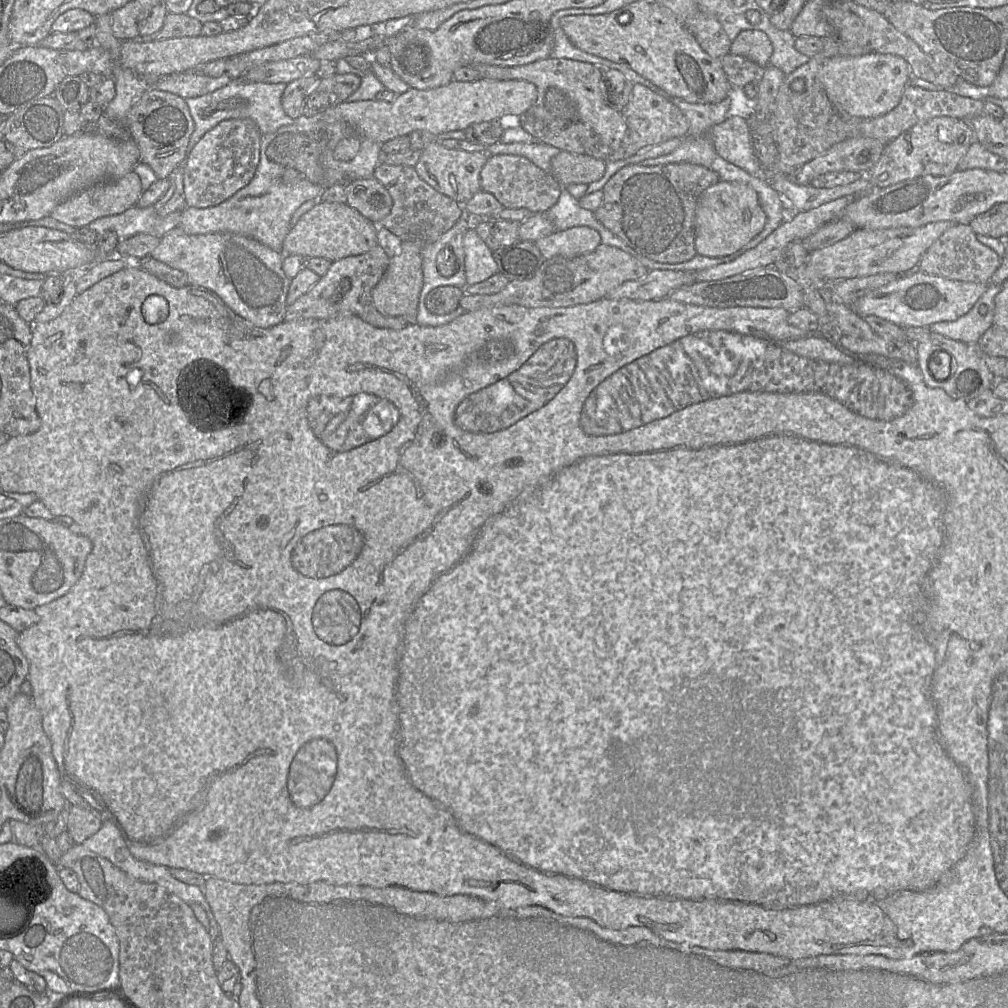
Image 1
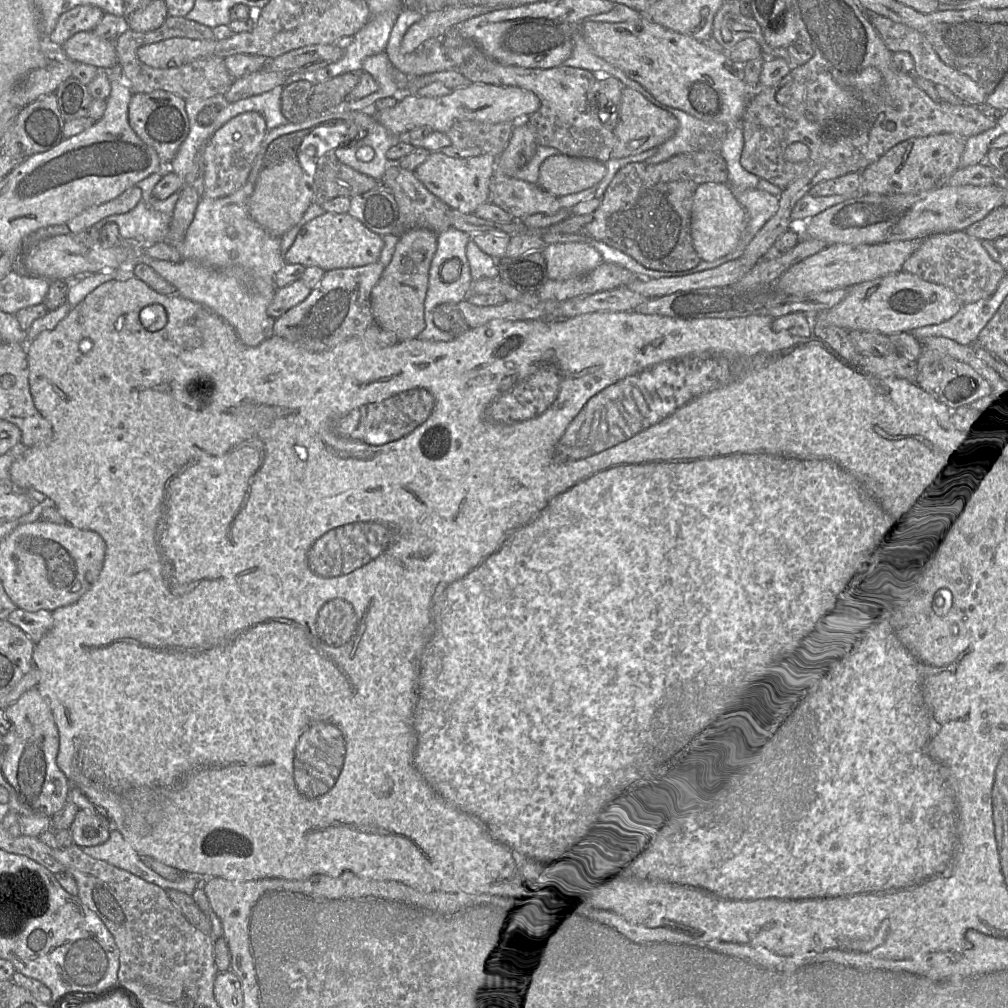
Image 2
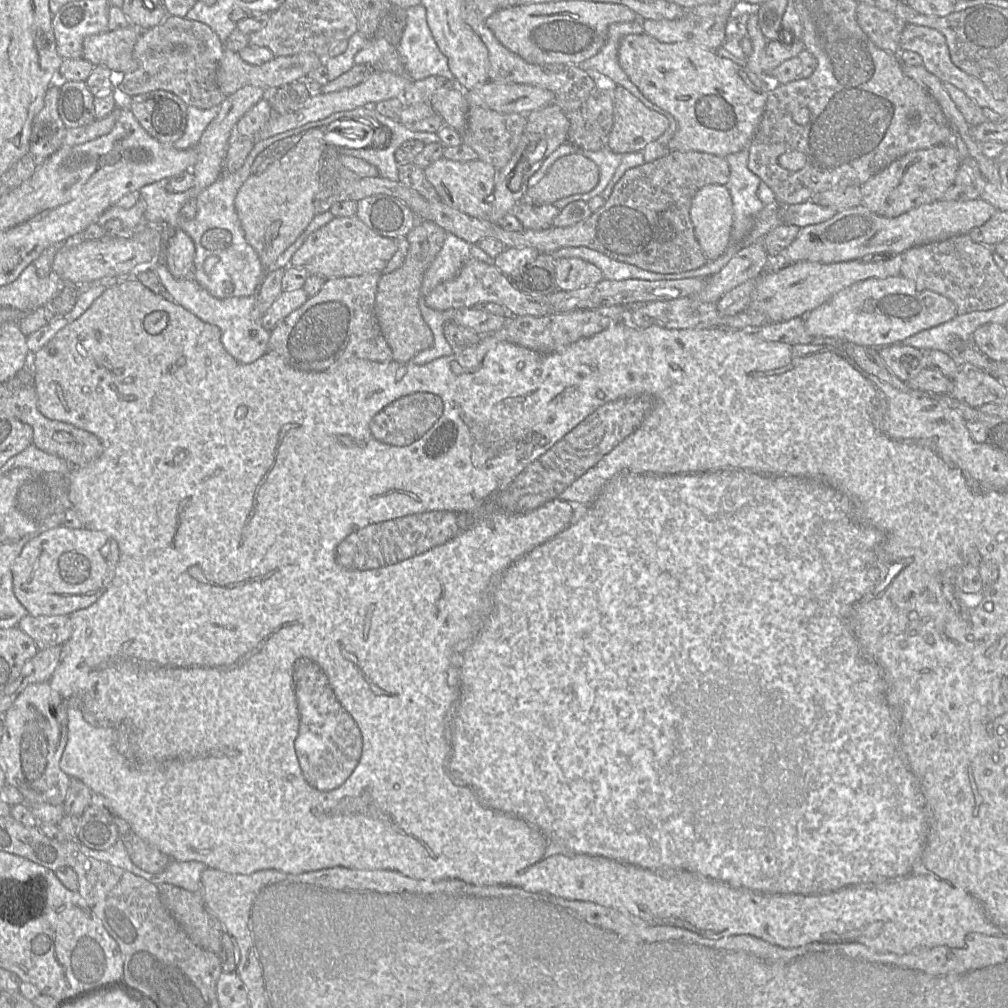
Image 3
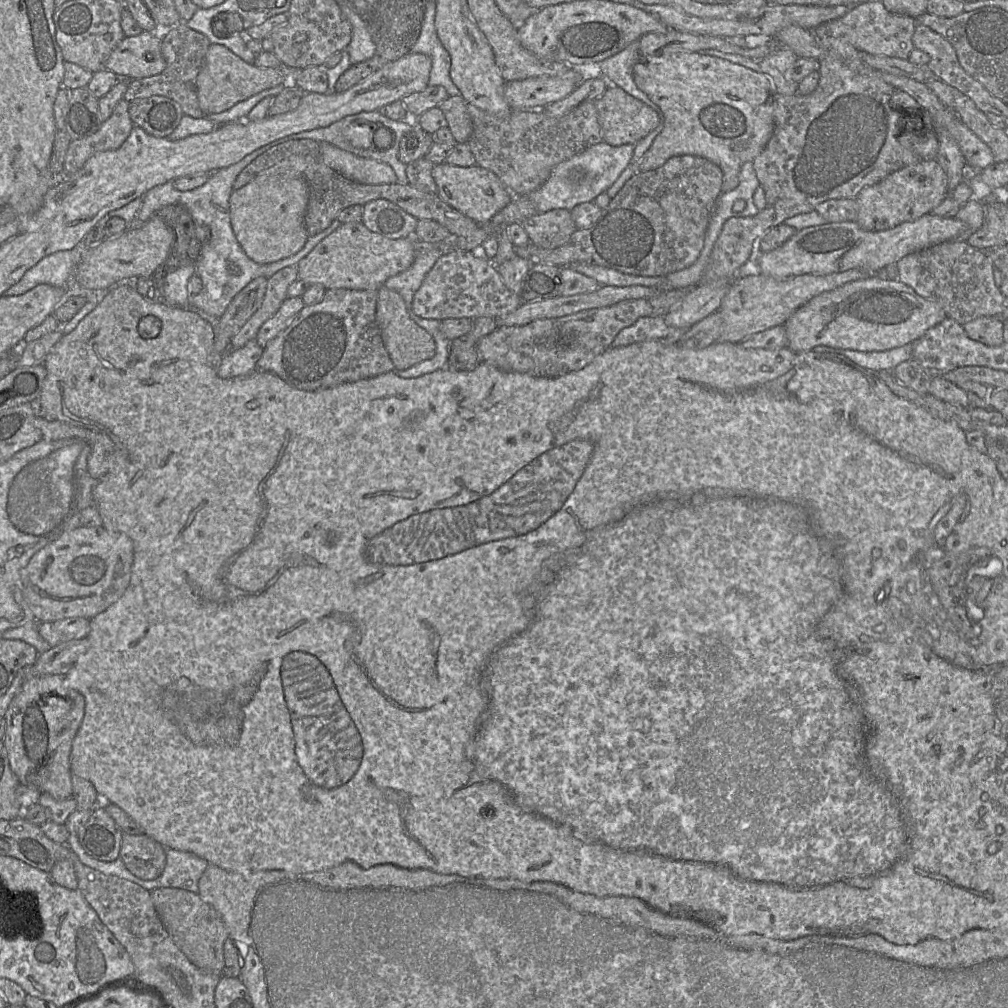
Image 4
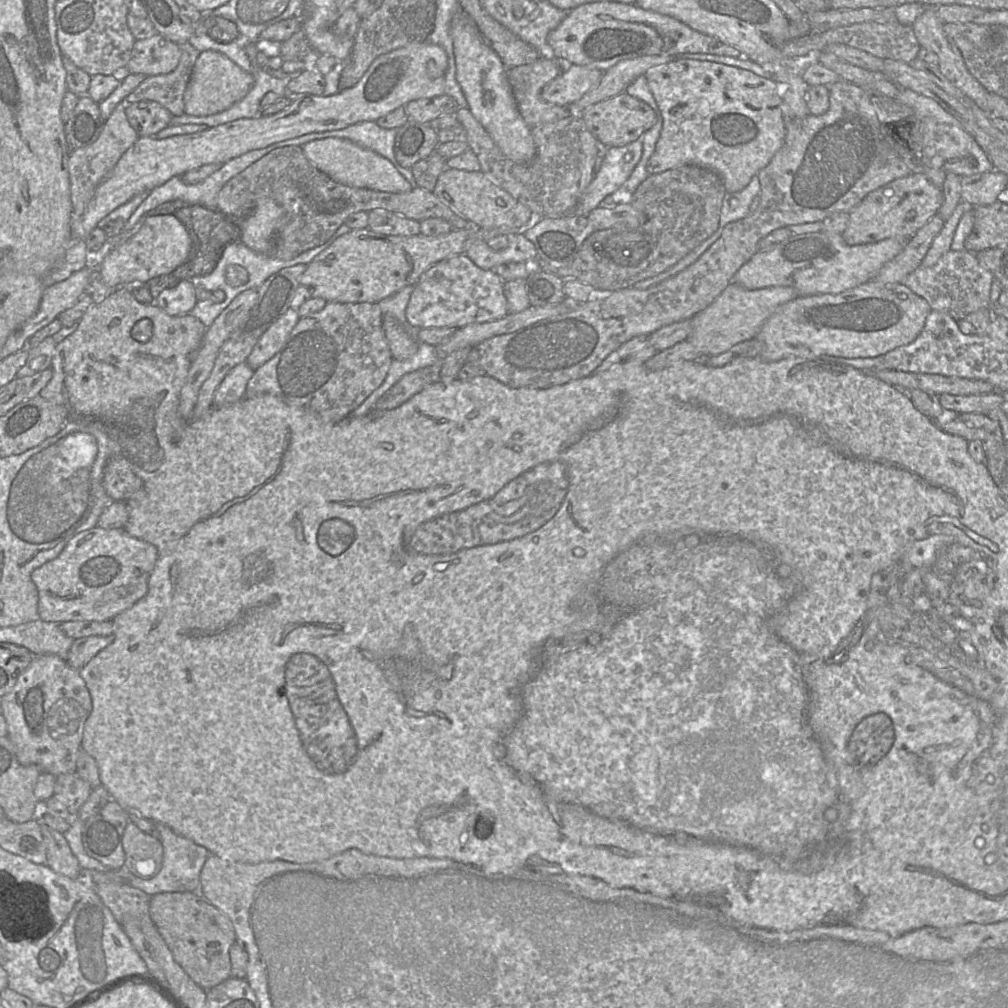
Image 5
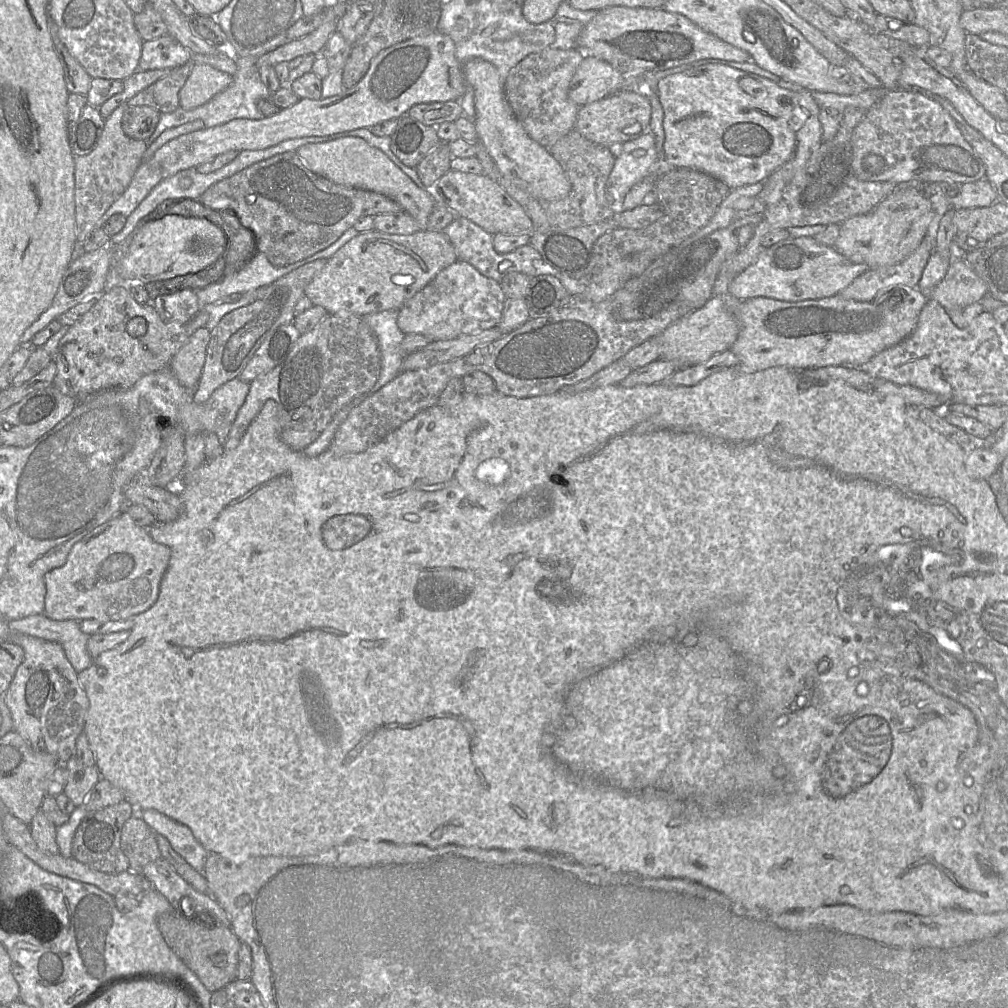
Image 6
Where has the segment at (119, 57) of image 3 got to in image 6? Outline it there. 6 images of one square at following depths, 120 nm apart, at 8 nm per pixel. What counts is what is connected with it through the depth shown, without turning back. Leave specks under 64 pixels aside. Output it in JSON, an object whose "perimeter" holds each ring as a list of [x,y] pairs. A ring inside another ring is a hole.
{"perimeter":[[[165,34],[157,39],[143,41],[138,70],[173,69],[192,58],[192,54],[175,38]]]}

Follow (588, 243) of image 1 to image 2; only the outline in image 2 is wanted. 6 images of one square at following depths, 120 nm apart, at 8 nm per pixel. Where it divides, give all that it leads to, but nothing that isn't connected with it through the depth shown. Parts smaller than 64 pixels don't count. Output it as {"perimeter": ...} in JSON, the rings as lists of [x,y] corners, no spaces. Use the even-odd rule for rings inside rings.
{"perimeter":[[[585,242],[547,244],[544,249],[550,279],[566,280],[586,274],[602,262],[595,247]]]}

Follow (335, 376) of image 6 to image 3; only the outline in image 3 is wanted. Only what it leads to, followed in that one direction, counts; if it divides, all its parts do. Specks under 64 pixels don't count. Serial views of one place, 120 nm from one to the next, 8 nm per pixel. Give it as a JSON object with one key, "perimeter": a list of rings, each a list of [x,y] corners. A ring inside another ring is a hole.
{"perimeter":[[[382,272],[330,278],[321,290],[282,319],[270,331],[267,352],[282,357],[293,368],[322,372],[352,359],[392,361],[392,351],[375,316],[375,297]]]}

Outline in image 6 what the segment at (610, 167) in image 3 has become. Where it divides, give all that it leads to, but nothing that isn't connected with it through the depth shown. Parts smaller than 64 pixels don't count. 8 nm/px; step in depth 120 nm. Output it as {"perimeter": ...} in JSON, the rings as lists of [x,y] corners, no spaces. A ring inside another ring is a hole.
{"perimeter":[[[648,131],[637,139],[617,147],[618,155],[607,180],[607,192],[616,205],[621,205],[626,194],[646,178],[656,179],[675,169],[665,156],[659,157],[655,137]]]}

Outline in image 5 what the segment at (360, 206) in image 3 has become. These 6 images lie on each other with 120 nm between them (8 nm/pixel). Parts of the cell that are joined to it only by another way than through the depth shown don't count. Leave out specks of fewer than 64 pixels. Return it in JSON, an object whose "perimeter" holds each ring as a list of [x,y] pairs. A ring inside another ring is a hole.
{"perimeter":[[[374,209],[368,212],[368,228],[383,235],[414,236],[420,233],[420,222],[385,209]]]}

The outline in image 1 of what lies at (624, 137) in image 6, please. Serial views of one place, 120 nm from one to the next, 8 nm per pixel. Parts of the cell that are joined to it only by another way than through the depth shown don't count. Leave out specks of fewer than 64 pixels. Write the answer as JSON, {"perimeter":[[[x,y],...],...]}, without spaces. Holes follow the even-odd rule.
{"perimeter":[[[633,84],[628,103],[622,110],[627,125],[627,134],[622,144],[605,161],[619,161],[629,158],[642,149],[648,149],[673,138],[684,138],[689,123],[682,111],[668,99],[641,84]]]}

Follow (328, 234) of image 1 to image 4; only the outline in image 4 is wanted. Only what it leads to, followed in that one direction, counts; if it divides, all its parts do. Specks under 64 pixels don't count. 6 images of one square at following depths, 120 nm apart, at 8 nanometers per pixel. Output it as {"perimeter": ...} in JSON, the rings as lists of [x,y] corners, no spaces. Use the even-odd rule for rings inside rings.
{"perimeter":[[[362,222],[342,223],[296,265],[298,278],[308,285],[319,284],[327,289],[378,290],[392,276],[407,270],[416,257],[414,238],[389,239],[370,231]]]}

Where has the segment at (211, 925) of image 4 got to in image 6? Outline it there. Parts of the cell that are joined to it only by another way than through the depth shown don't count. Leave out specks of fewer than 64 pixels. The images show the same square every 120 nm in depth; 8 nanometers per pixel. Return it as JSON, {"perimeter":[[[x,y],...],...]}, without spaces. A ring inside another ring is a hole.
{"perimeter":[[[176,911],[165,912],[157,919],[157,926],[167,945],[192,970],[210,992],[215,992],[237,979],[238,951],[241,941],[231,927],[206,926],[196,919],[189,919]]]}

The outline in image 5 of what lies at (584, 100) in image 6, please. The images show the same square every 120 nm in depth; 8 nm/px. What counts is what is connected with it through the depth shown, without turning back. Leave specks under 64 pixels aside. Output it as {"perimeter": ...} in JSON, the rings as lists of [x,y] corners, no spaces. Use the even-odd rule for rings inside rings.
{"perimeter":[[[566,64],[563,72],[542,89],[542,98],[552,104],[569,107],[581,99],[600,81],[601,70]]]}

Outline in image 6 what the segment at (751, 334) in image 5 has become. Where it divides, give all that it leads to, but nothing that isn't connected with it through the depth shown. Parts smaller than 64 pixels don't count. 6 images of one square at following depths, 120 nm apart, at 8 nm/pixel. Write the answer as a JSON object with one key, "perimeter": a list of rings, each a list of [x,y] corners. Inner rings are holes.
{"perimeter":[[[713,295],[700,309],[680,318],[654,338],[660,347],[660,358],[674,363],[679,369],[708,361],[711,357],[730,350],[736,341],[739,327],[727,310],[725,296]]]}

